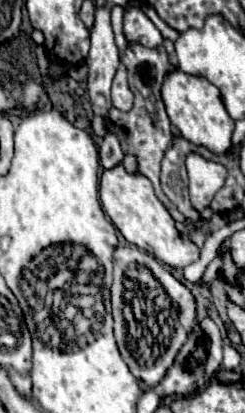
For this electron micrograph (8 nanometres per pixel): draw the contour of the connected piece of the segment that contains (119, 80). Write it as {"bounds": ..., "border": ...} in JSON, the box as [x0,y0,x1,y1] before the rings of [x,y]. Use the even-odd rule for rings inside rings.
{"bounds":[111,65,133,111],"border":[[[121,65],[115,73],[115,79],[113,79],[113,89],[111,89],[111,97],[113,97],[113,107],[121,109],[121,111],[129,111],[133,107],[133,93],[129,89],[129,83],[127,83],[127,71],[125,67]]]}

